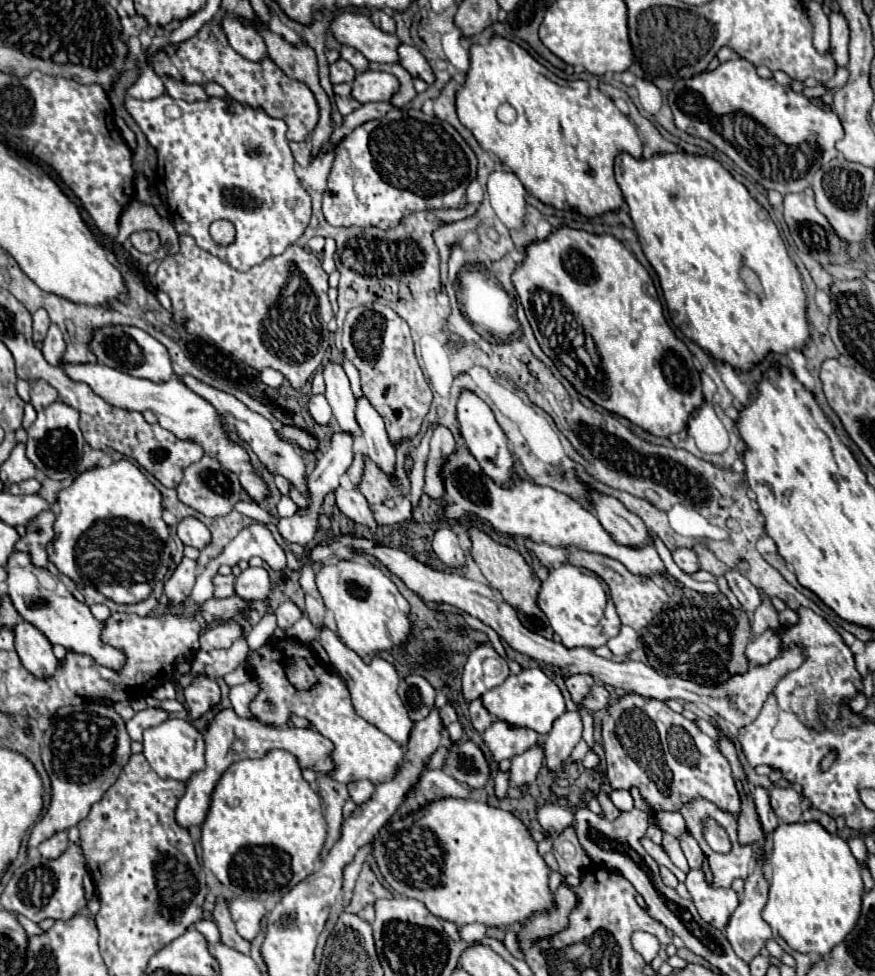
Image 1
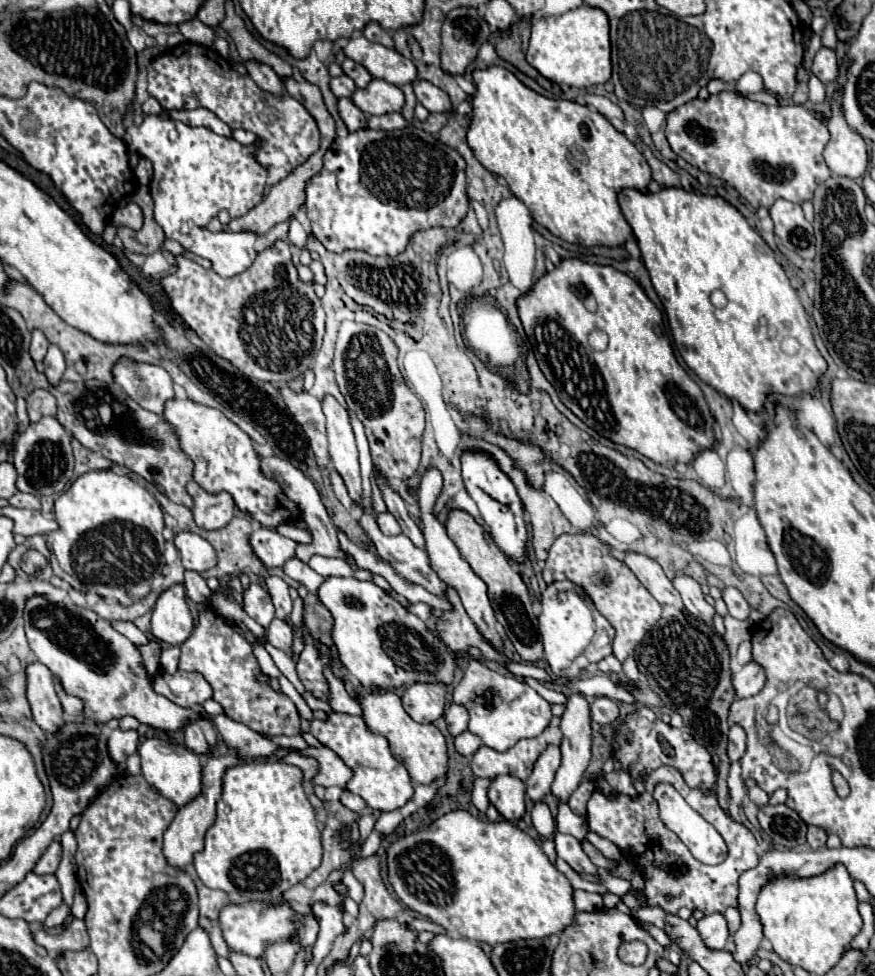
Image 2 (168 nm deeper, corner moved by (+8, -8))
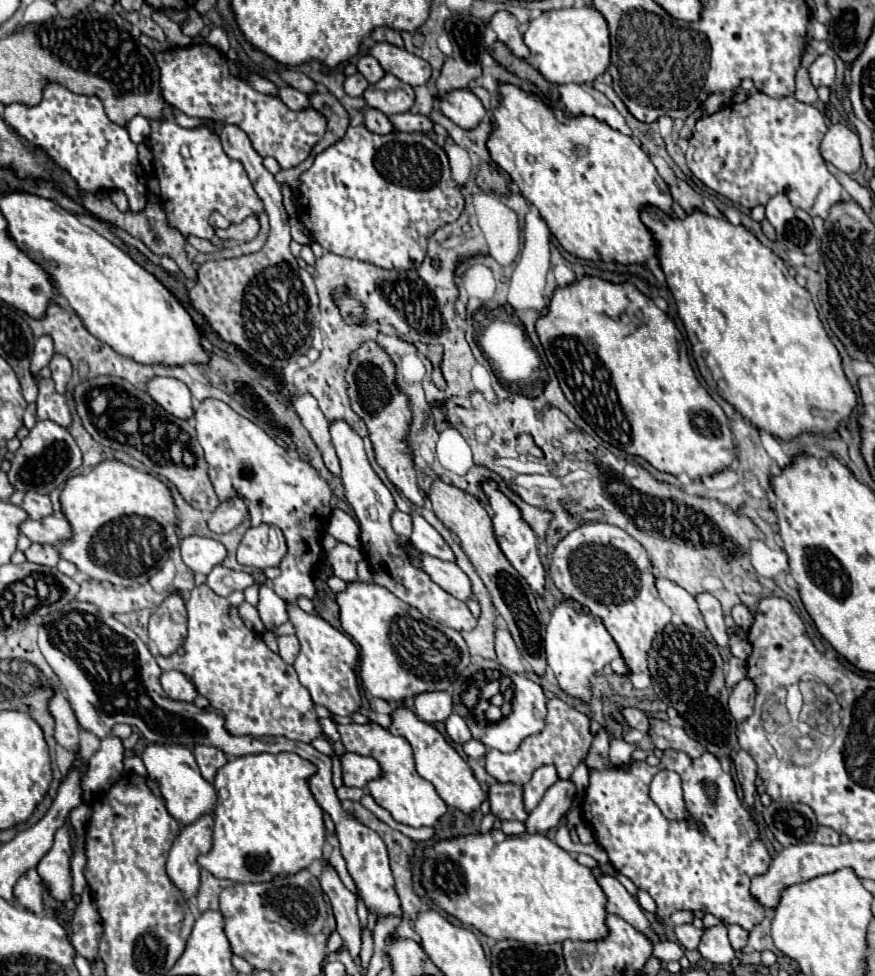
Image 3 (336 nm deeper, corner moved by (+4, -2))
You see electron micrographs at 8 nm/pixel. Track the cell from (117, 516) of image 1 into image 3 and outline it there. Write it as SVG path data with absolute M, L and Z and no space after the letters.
M107 459L93 467L85 475L71 477L61 491L63 513L73 527L73 537L57 545L63 559L77 565L79 571L87 573L91 579L109 581L113 585L133 587L147 583L163 563L169 559L169 537L175 535L175 503L171 491L155 475L137 471L131 465L125 465L117 459Z

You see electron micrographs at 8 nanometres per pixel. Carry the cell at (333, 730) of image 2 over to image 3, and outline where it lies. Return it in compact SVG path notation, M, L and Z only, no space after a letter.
M351 723L351 725L339 725L337 729L339 729L341 741L343 741L347 751L357 753L357 755L373 757L381 763L383 777L375 779L367 785L369 793L373 795L377 805L387 809L391 813L391 817L397 823L403 823L403 825L411 825L411 827L429 825L429 827L433 827L433 825L439 823L439 819L447 813L447 805L437 795L435 787L417 773L415 759L413 759L413 749L411 749L411 745L405 737L391 735L387 729L383 729L377 723L371 723L371 725Z

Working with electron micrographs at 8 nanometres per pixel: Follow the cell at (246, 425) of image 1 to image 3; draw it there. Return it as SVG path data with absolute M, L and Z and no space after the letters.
M337 543L335 549L331 549L327 553L327 561L333 565L335 575L339 579L343 579L345 583L349 581L357 581L357 573L355 573L355 565L363 559L363 553L355 547L349 547L345 543Z

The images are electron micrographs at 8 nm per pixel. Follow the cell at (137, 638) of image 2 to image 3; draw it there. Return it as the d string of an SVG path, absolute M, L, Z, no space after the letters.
M205 583L195 587L185 603L187 615L191 615L191 635L187 635L183 643L185 655L157 655L159 667L163 671L173 669L185 673L197 693L209 699L213 709L223 713L225 729L233 735L287 737L303 743L311 743L317 737L327 739L311 695L299 683L295 669L285 665L281 657L263 643L259 633L243 625L237 611L243 601L241 591L219 597Z

